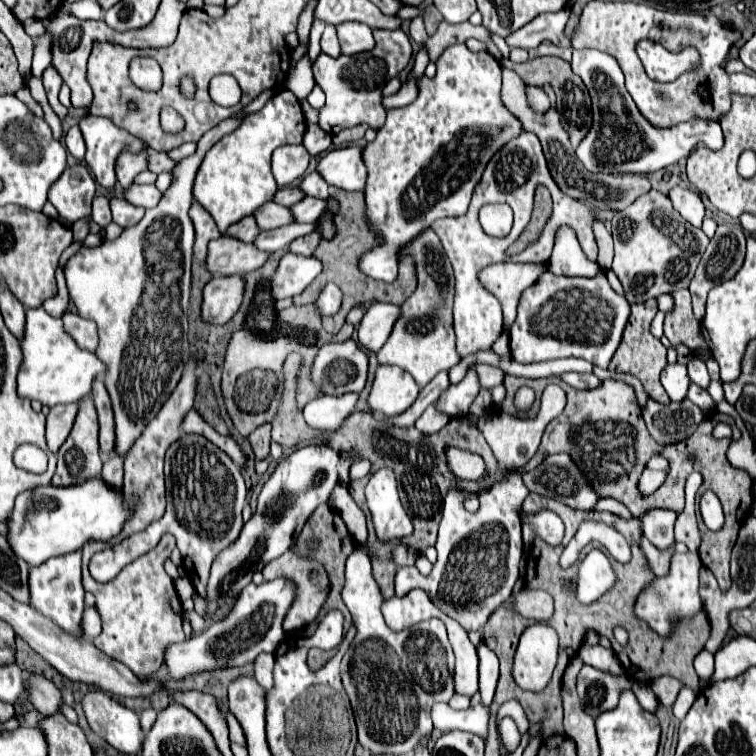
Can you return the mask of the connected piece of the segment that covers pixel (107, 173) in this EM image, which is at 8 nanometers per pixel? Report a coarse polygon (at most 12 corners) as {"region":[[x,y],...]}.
{"region":[[85,113],[79,129],[95,181],[113,189],[121,151],[147,143],[101,115]]}

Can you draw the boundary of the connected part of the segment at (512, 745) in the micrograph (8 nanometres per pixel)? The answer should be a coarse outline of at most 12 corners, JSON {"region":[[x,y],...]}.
{"region":[[507,717],[501,721],[499,731],[505,747],[511,751],[521,741],[515,723]]}

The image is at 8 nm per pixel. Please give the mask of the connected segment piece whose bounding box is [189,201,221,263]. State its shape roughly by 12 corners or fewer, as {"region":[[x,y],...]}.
{"region":[[193,201],[195,225],[193,255],[203,263],[207,243],[221,237],[213,217]]}

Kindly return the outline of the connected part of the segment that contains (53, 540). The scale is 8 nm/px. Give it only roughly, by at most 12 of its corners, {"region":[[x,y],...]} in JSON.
{"region":[[101,479],[19,493],[7,541],[29,567],[129,519]]}

